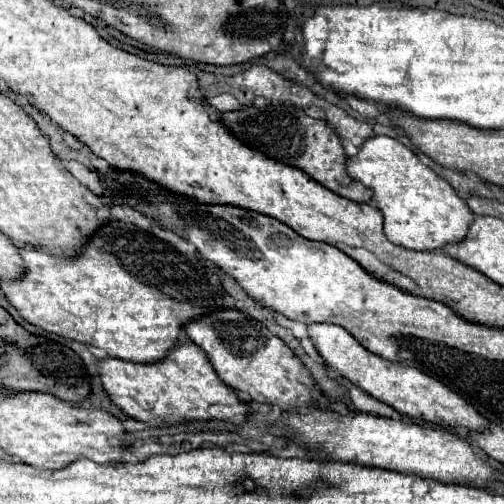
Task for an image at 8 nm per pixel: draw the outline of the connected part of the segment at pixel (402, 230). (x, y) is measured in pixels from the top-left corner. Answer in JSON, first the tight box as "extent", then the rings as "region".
{"extent":[348,135,474,251],"region":[[[386,135],[368,139],[358,155],[348,159],[348,173],[374,191],[372,203],[382,211],[384,233],[392,243],[414,251],[434,251],[468,235],[474,213],[466,201],[398,139]]]}

